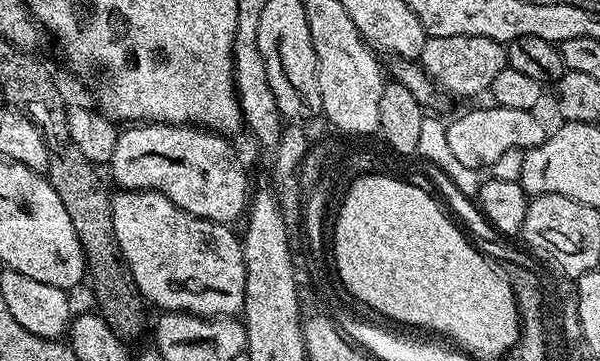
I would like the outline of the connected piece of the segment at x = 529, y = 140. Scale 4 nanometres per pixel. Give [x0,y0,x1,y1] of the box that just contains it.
[446,108,548,171]

